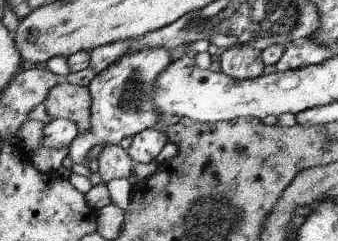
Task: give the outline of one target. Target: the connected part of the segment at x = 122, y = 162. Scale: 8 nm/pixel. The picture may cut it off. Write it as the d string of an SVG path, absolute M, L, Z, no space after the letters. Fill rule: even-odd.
M107 144L102 147L97 157L97 173L102 182L112 179L129 177L133 162L127 152L117 144Z

